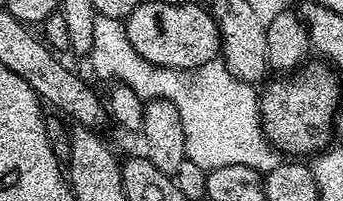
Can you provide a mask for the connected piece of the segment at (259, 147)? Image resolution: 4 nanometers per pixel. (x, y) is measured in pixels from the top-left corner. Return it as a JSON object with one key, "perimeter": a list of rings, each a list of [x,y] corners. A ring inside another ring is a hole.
{"perimeter":[[[98,17],[91,28],[91,48],[87,61],[101,78],[113,78],[137,92],[141,99],[162,98],[179,108],[186,137],[186,159],[208,172],[227,168],[227,164],[243,164],[268,172],[278,166],[283,158],[265,137],[261,127],[261,103],[254,83],[235,77],[220,57],[194,70],[172,70],[143,60],[127,38],[125,23],[119,18]]]}

